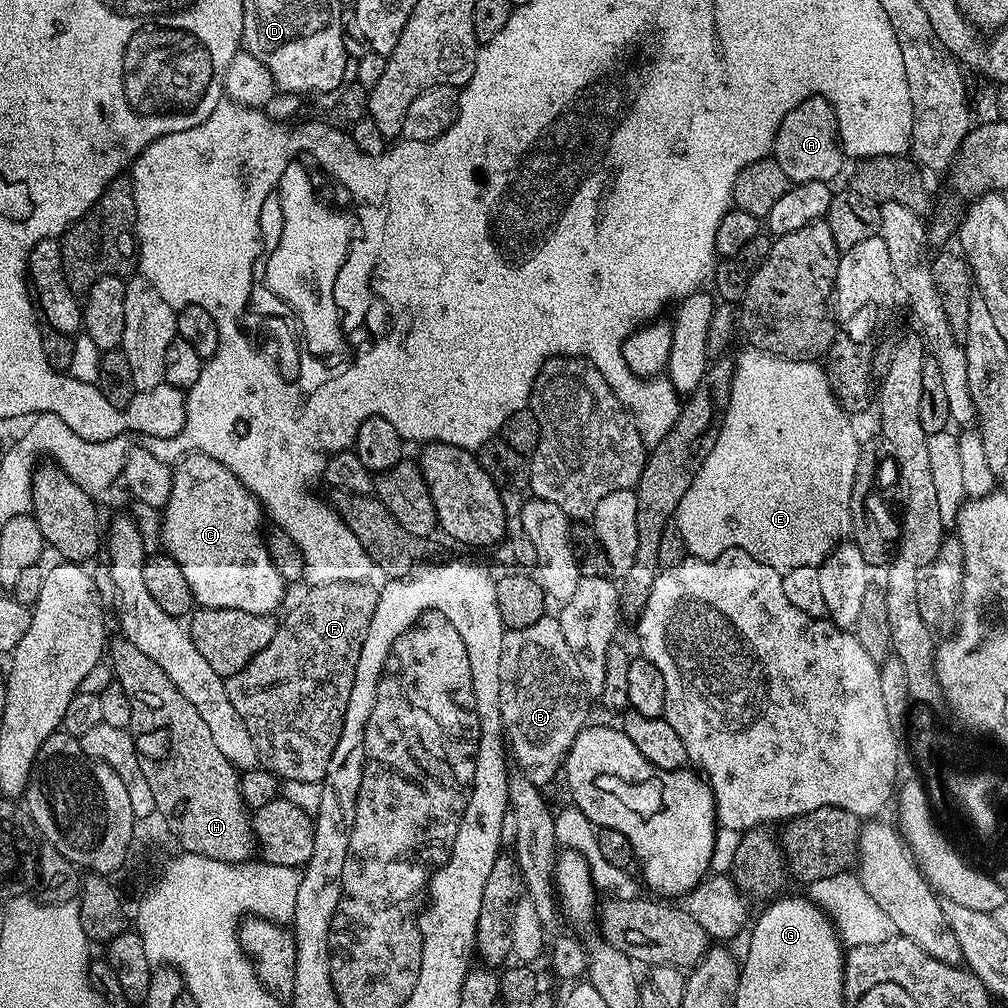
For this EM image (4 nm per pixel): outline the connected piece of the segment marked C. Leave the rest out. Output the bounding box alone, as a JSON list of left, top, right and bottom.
[160,452,286,616]

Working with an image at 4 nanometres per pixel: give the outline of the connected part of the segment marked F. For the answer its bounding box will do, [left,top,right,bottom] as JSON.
[224,582,380,784]

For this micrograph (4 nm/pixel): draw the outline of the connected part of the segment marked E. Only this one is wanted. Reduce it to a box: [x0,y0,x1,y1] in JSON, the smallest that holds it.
[674,346,862,574]

